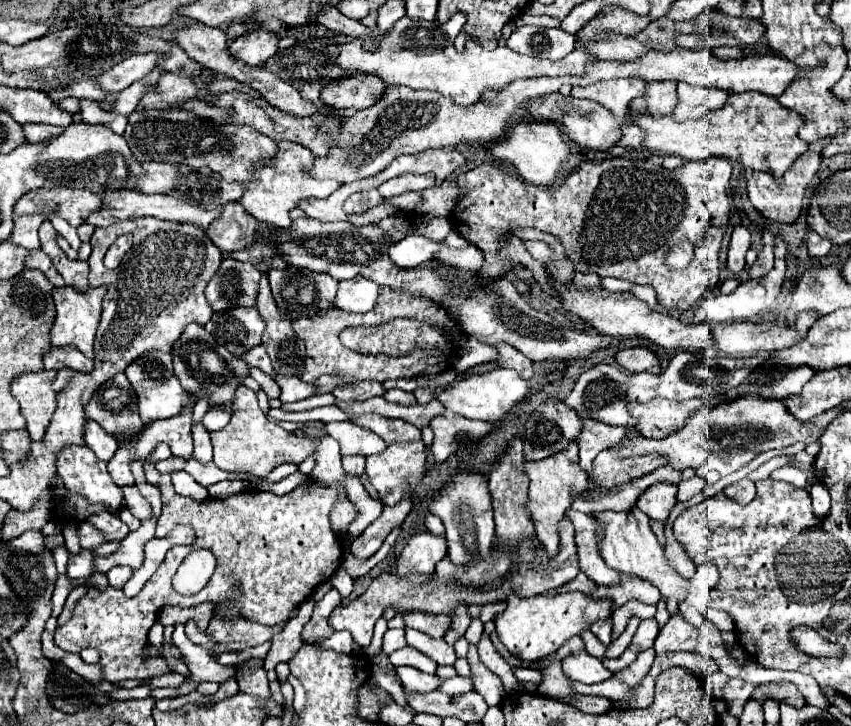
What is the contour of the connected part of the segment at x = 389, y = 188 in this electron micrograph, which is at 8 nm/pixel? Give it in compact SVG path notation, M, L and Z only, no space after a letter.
M405 173L405 175L399 175L399 177L385 181L379 187L379 193L385 199L389 199L389 197L395 197L395 195L401 195L401 193L407 193L407 191L423 191L423 189L433 187L433 185L435 185L435 177L431 173L425 173L425 175Z

